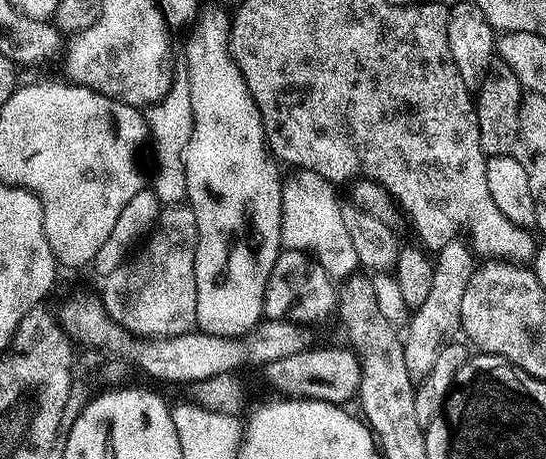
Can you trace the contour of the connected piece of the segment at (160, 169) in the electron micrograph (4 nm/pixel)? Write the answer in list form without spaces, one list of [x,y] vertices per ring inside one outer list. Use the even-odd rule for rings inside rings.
[[[179,73],[172,78],[171,87],[160,100],[146,108],[149,147],[155,150],[155,180],[150,180],[150,190],[155,192],[160,204],[182,204],[187,198],[185,185],[185,165],[183,154],[185,145],[193,133],[193,104],[189,101],[189,79]]]

